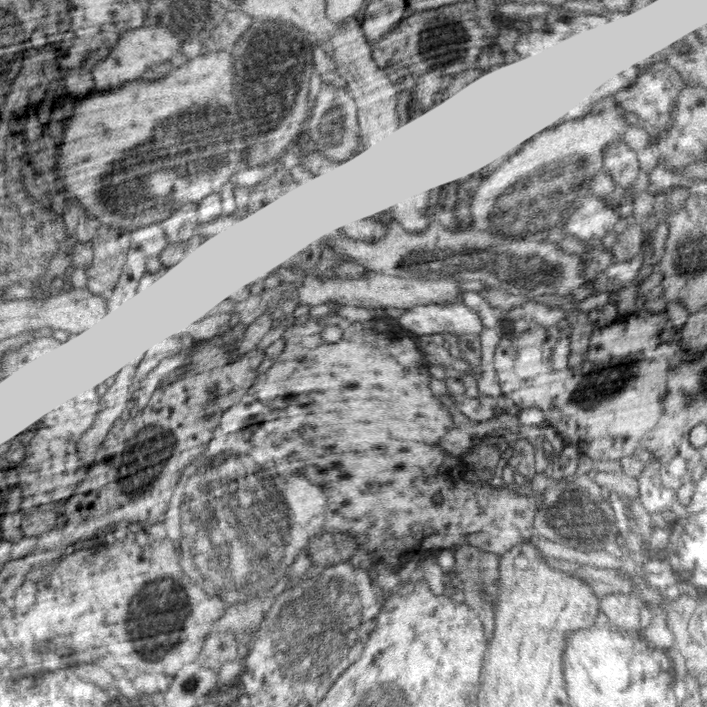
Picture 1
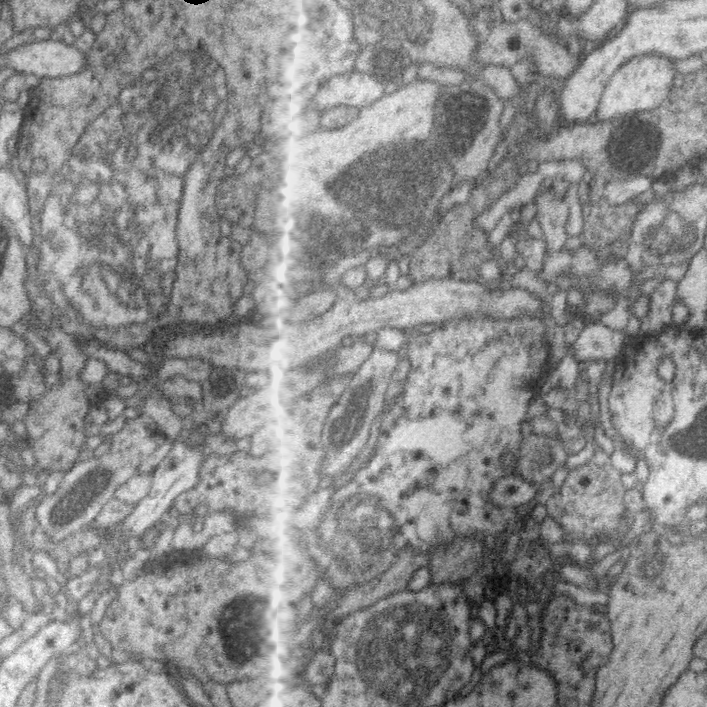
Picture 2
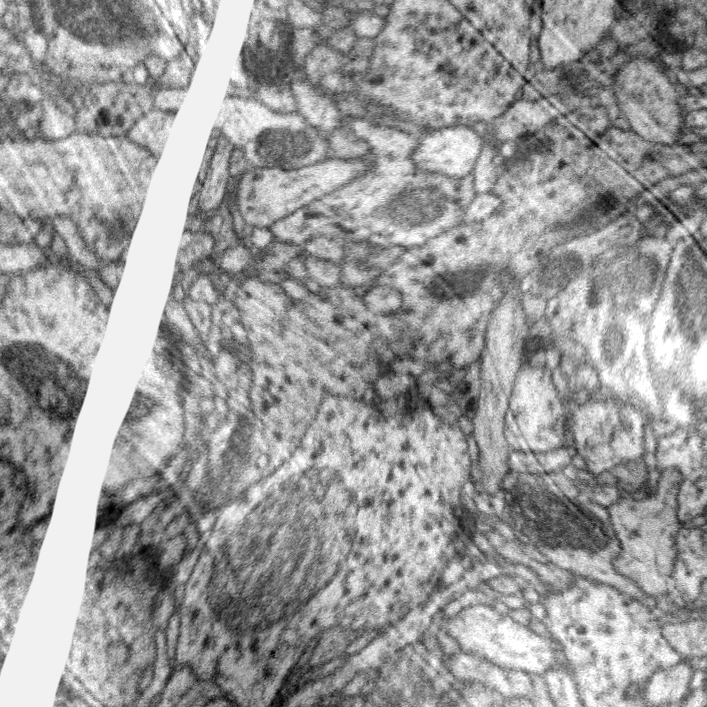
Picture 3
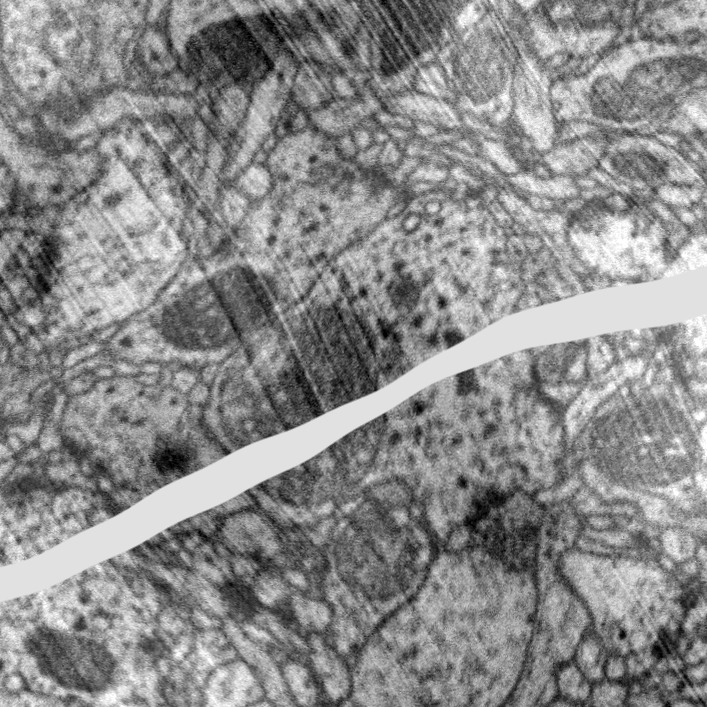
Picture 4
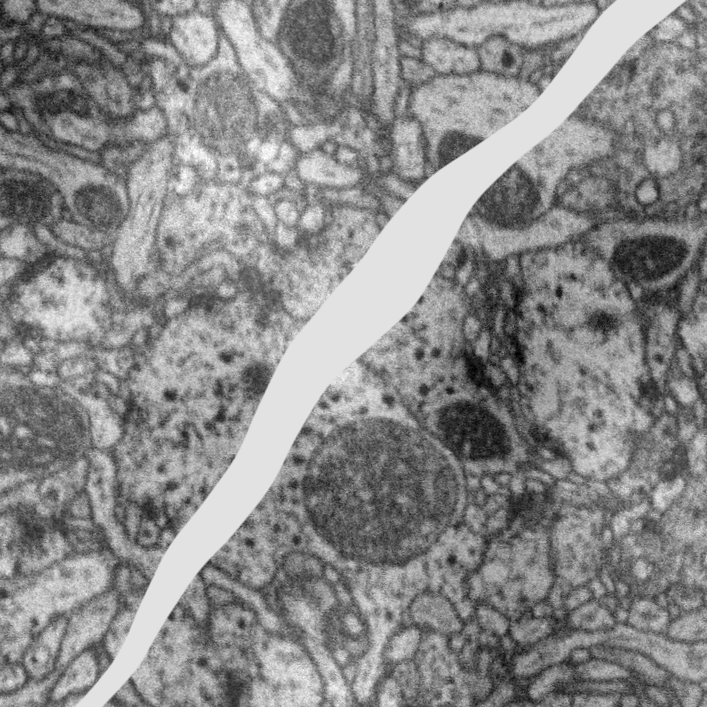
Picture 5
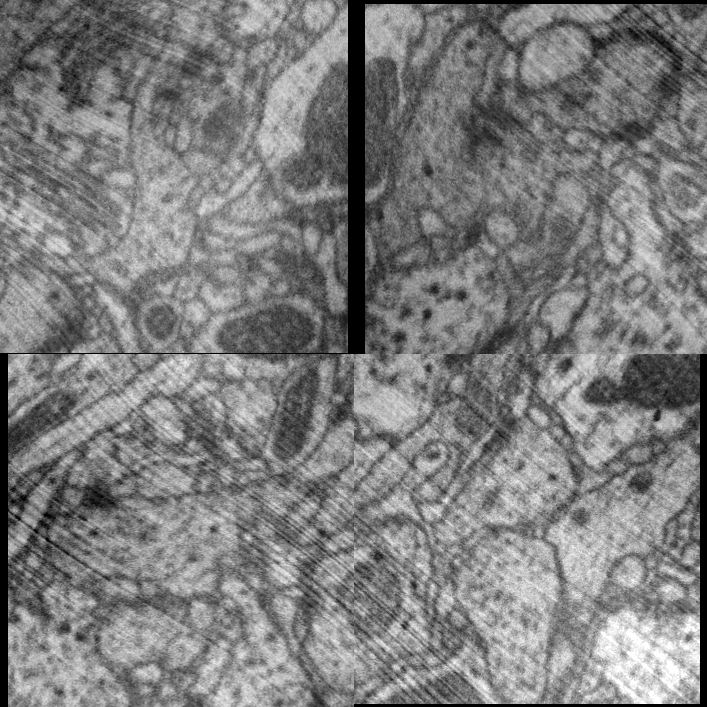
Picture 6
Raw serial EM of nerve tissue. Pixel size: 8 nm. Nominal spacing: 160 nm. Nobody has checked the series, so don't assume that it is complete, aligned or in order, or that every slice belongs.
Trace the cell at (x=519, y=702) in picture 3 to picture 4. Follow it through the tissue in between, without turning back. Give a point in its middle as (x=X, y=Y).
(x=569, y=682)

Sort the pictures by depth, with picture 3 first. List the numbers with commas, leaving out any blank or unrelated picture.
3, 5, 4, 1, 2, 6

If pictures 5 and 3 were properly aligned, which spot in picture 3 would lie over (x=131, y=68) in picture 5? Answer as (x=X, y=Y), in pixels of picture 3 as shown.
(x=525, y=155)

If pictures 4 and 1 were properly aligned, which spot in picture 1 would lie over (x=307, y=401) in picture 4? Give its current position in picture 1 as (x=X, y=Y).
(x=237, y=527)

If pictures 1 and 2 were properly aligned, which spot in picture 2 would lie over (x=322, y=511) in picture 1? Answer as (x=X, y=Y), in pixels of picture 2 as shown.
(x=439, y=548)

